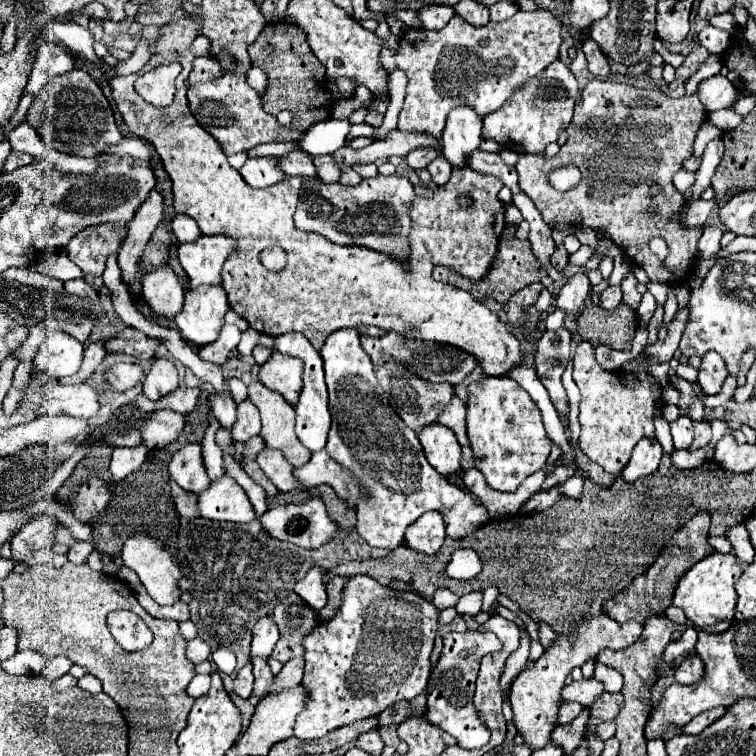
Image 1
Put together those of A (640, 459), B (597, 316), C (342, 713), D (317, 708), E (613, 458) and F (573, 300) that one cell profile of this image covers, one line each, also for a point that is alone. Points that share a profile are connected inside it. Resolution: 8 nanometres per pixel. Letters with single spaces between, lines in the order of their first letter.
A
B
C D
E
F

